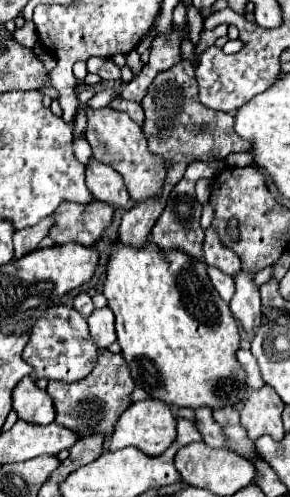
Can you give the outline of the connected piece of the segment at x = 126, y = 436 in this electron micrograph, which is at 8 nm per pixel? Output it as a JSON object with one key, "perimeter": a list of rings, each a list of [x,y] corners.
{"perimeter":[[[153,399],[137,401],[129,409],[125,409],[119,421],[115,423],[115,431],[109,441],[109,451],[117,451],[123,447],[137,447],[147,455],[159,455],[175,441],[175,427],[177,427],[177,419],[171,413],[169,405],[161,405],[161,401],[153,401]]]}

